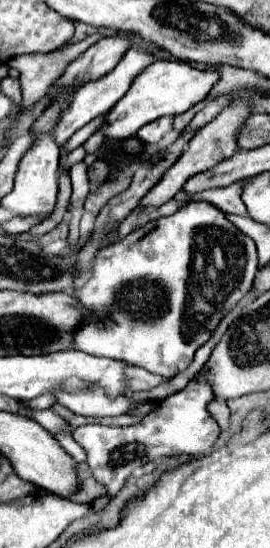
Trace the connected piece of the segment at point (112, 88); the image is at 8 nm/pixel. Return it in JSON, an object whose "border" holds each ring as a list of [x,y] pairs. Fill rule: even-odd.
{"border":[[[131,48],[131,50],[127,50],[127,54],[123,56],[123,60],[115,66],[115,70],[109,72],[105,78],[101,76],[99,80],[87,82],[87,84],[83,84],[81,88],[77,88],[71,106],[63,112],[63,116],[61,116],[61,120],[59,120],[57,128],[55,128],[55,140],[57,140],[57,144],[59,144],[59,146],[65,144],[65,142],[71,138],[73,132],[77,132],[79,128],[83,128],[83,126],[85,126],[87,122],[91,122],[95,116],[107,114],[107,112],[127,94],[127,90],[131,88],[135,76],[137,76],[143,68],[147,68],[149,64],[153,64],[155,60],[157,60],[157,58],[155,58],[153,54],[149,54],[147,50],[143,50],[143,48]]]}

